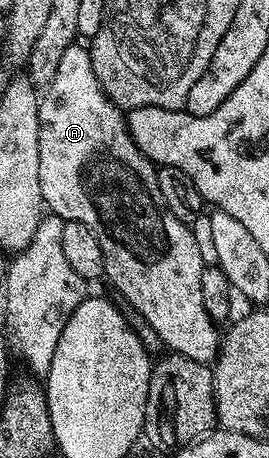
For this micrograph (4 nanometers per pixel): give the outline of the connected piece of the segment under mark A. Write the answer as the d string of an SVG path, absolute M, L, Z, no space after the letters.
M75 42L71 46L67 46L63 58L59 61L59 67L55 70L55 78L51 78L51 82L44 85L39 96L39 190L45 199L44 207L63 221L78 220L83 222L83 226L87 226L93 231L95 238L99 238L99 250L103 250L104 279L110 280L117 287L118 294L123 296L138 311L137 314L140 319L148 322L151 328L159 334L162 345L170 353L186 356L195 362L209 364L216 361L223 336L220 331L217 333L218 325L209 317L203 306L203 274L207 267L207 261L201 257L201 244L197 241L196 234L193 233L194 229L190 225L179 222L179 218L175 218L175 214L171 214L171 210L167 210L167 202L163 202L163 193L159 191L157 168L153 161L145 157L143 150L139 150L139 146L135 146L129 133L126 113L116 104L112 104L105 91L99 86L99 78L95 78L93 73L89 48L81 44L84 43Z

